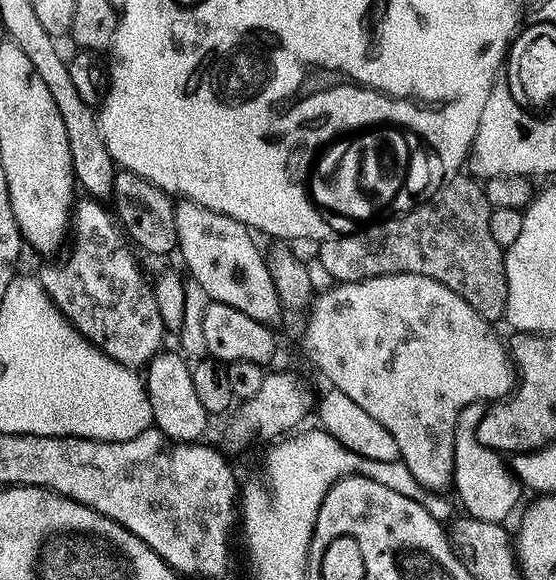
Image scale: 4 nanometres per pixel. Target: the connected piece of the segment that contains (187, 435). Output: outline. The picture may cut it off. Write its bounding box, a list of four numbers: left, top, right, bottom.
[143,349,208,443]

